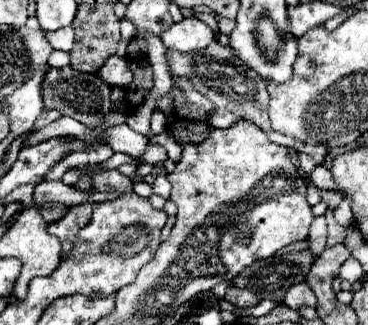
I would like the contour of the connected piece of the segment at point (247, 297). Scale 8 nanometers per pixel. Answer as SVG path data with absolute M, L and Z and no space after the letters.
M230 287L226 293L226 301L230 301L236 307L254 307L260 303L260 297L252 291L244 291L238 287Z

